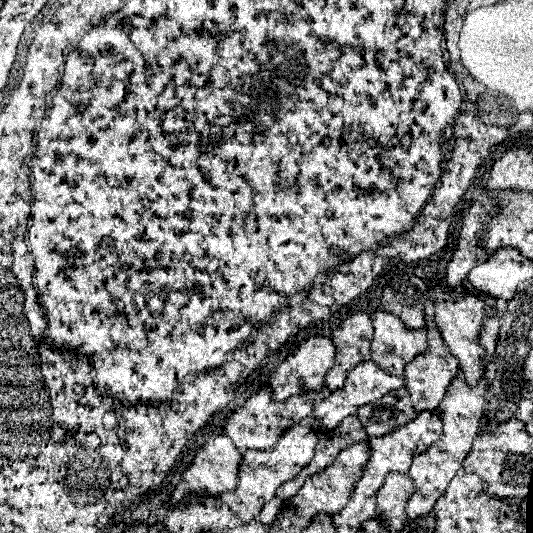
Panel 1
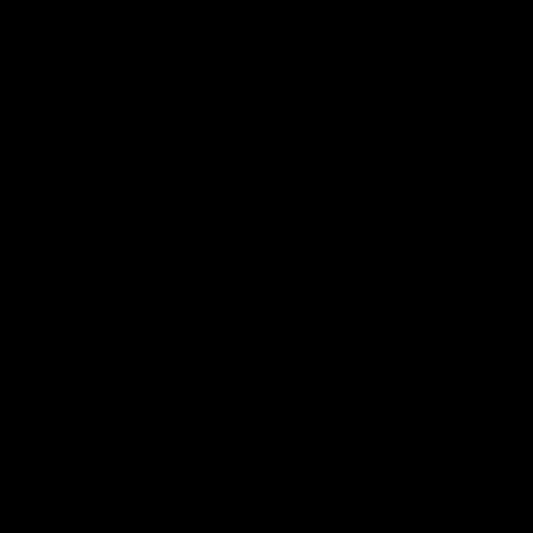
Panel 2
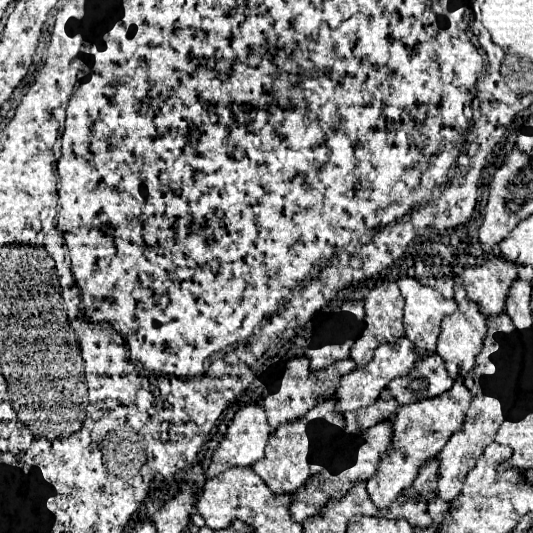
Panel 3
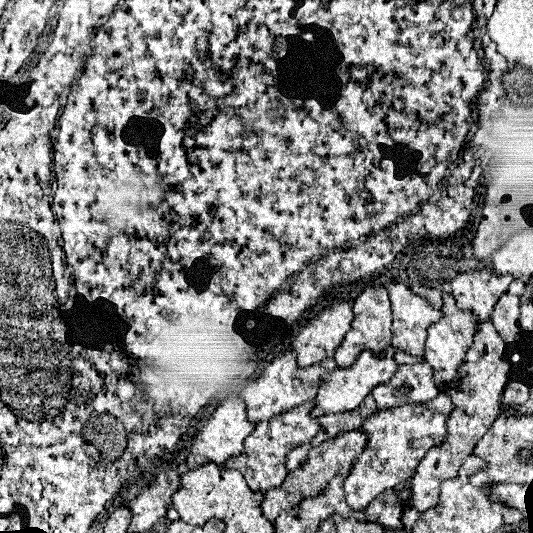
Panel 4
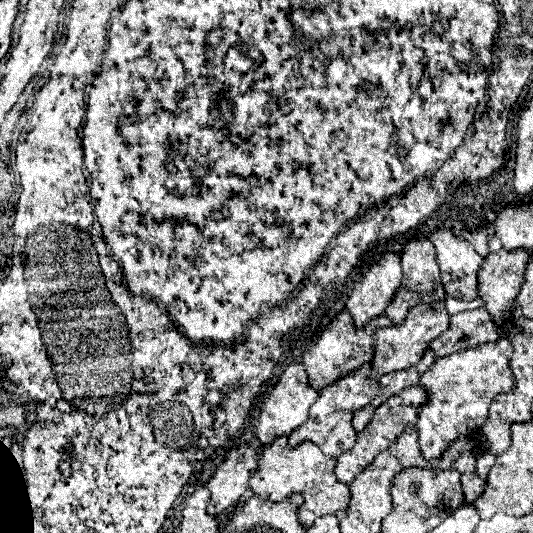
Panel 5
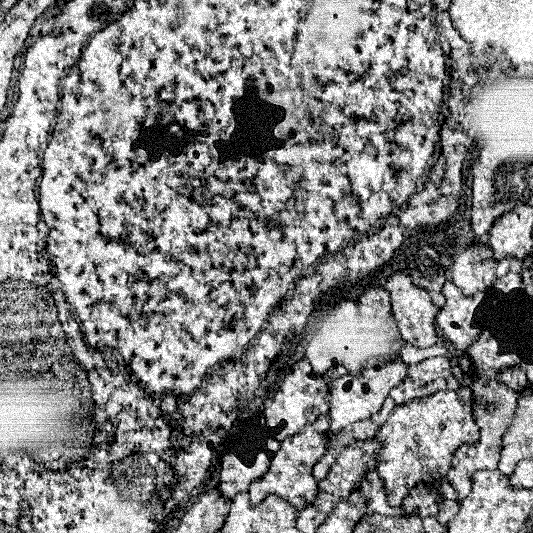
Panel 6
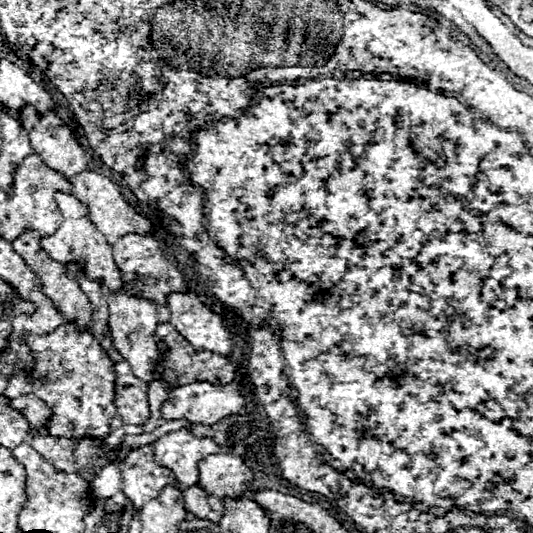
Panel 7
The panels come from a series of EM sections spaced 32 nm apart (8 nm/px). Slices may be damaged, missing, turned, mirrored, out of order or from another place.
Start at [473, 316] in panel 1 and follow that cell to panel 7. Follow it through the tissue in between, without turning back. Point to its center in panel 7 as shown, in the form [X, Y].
[224, 476]

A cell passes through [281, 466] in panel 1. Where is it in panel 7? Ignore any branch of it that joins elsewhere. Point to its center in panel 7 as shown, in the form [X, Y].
[77, 241]

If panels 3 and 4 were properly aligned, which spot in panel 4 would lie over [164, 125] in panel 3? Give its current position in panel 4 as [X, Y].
[165, 116]

